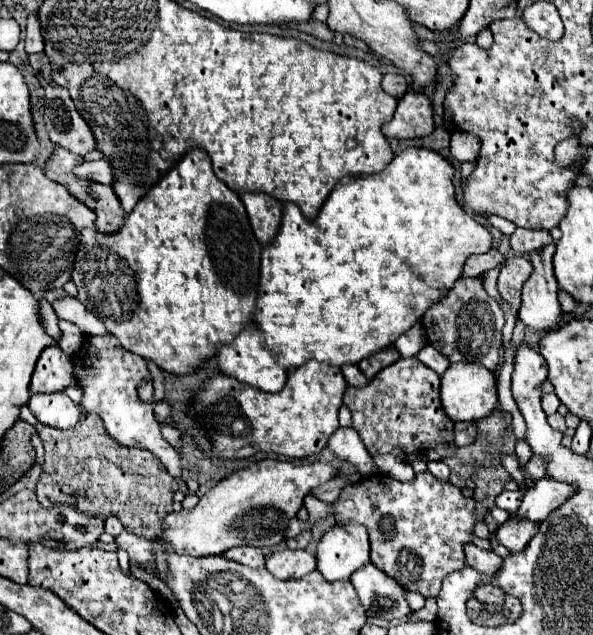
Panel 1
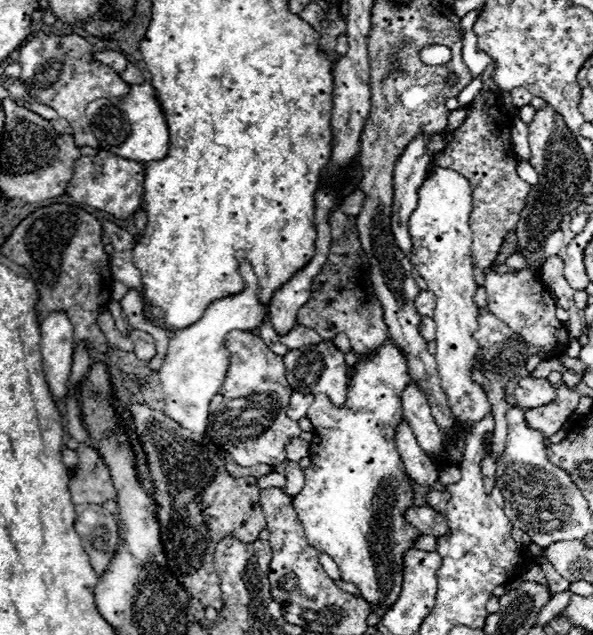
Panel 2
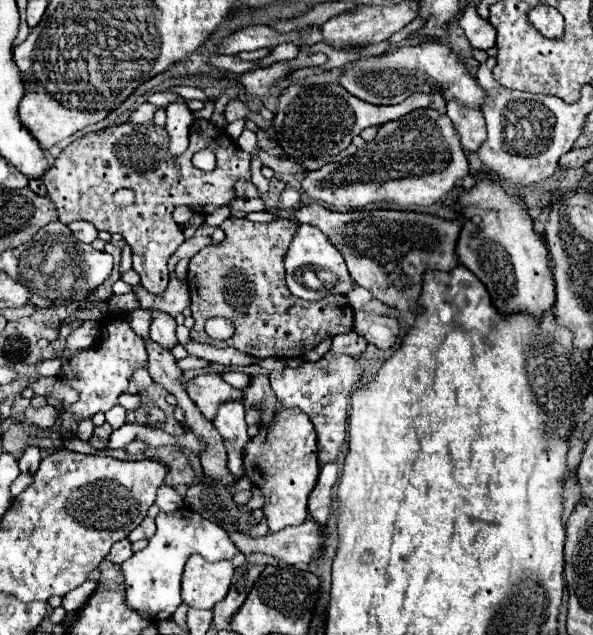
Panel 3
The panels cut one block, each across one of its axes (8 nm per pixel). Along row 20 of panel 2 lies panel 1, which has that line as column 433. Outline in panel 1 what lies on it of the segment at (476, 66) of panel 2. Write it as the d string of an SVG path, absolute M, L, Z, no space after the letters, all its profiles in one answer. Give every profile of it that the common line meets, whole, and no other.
M428 462L428 470L438 478L438 480L448 480L450 468L444 462Z

